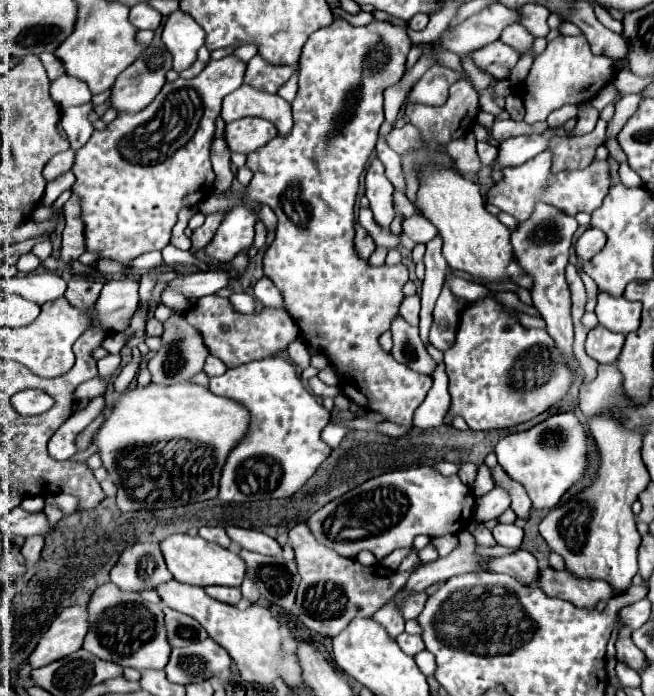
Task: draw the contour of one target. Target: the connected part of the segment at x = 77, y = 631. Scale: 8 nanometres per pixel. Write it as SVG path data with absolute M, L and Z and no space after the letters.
M88 606L64 608L28 658L30 666L40 668L80 650L84 636L88 634L88 626Z

